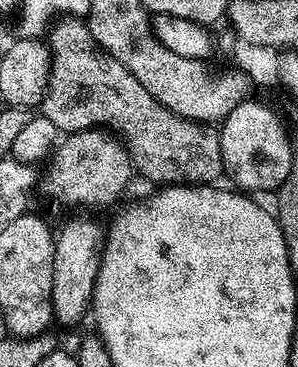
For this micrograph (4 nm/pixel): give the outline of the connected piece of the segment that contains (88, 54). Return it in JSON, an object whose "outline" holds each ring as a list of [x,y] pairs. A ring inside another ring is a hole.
{"outline":[[[66,18],[62,22],[60,25],[57,23],[46,36],[46,42],[52,49],[52,81],[42,105],[42,114],[54,124],[60,134],[85,132],[87,128],[107,130],[115,134],[122,141],[123,147],[127,148],[133,169],[139,175],[141,172],[146,179],[153,180],[156,186],[211,185],[219,181],[216,180],[219,176],[225,175],[220,134],[215,127],[198,120],[183,120],[178,114],[162,106],[162,102],[149,96],[142,82],[138,82],[138,78],[134,78],[134,74],[130,74],[130,70],[126,70],[122,62],[115,60],[97,44],[83,19]]]}

